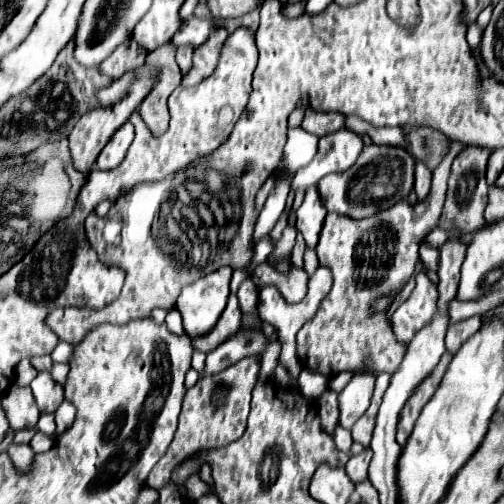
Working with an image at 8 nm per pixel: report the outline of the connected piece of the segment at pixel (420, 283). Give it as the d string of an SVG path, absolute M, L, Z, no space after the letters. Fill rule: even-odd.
M418 269L412 295L392 315L392 329L396 341L412 341L412 337L432 319L432 313L436 313L436 297L436 285L426 277L422 269Z

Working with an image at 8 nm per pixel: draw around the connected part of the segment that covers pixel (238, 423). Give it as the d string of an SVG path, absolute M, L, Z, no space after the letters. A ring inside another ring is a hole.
M244 357L242 361L230 365L218 375L210 375L200 379L192 389L186 391L178 431L166 451L166 455L154 465L152 473L148 475L148 485L152 489L162 489L172 475L172 469L190 453L198 449L212 449L212 447L224 447L236 439L240 439L246 431L246 417L250 409L250 393L256 385L256 373L258 373L260 361L256 357ZM216 387L226 387L226 397L220 401L212 399L212 393Z

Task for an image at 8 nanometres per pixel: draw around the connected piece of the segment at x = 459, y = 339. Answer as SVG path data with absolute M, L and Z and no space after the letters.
M474 317L458 321L458 323L450 323L448 335L446 335L446 349L450 353L456 353L462 347L462 343L474 335L476 329L478 329L478 321L474 321Z

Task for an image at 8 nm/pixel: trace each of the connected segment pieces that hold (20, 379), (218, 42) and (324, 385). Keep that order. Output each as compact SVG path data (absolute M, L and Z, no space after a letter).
M28 359L20 361L15 369L15 383L18 386L29 386L30 381L32 381L38 374L38 371L30 365Z
M218 29L212 33L212 37L200 45L196 51L194 51L194 57L192 57L192 69L188 73L188 79L184 81L186 87L194 87L198 85L200 81L204 81L206 77L212 75L212 71L216 69L218 65L218 57L220 57L220 51L222 51L222 45L224 41L228 39L228 31L226 29Z
M302 367L298 375L298 387L306 397L316 399L324 393L324 389L328 389L328 379L320 373L312 373L308 367Z

